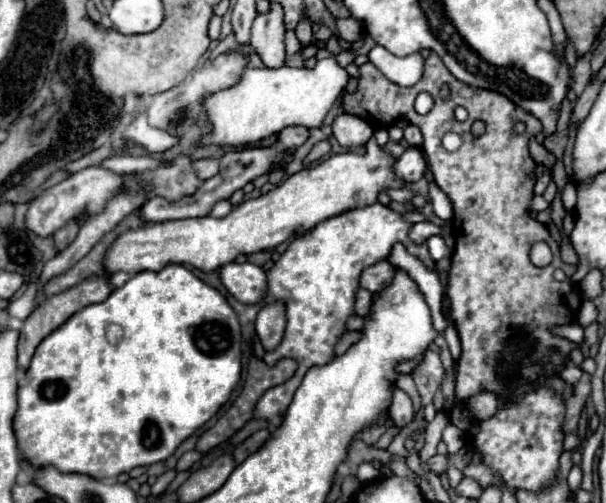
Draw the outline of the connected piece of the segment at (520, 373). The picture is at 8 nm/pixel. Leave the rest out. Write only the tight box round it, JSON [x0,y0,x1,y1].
[344,52,582,402]

